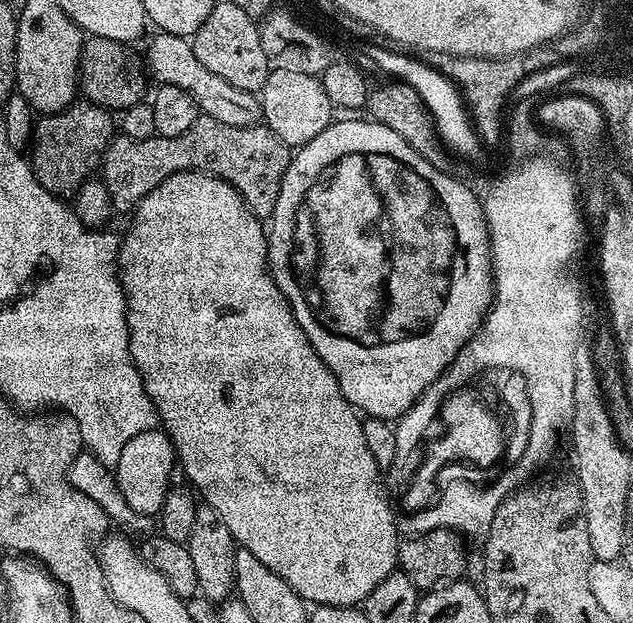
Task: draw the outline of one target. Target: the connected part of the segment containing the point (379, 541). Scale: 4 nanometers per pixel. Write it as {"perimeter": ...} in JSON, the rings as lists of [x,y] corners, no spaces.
{"perimeter":[[[186,170],[180,174],[169,176],[164,182],[157,184],[157,188],[153,188],[153,192],[146,194],[137,203],[131,216],[131,227],[128,228],[127,235],[125,233],[122,235],[119,243],[118,261],[119,283],[122,284],[123,295],[127,298],[127,327],[129,328],[131,358],[135,362],[135,367],[139,370],[139,375],[143,380],[143,386],[146,388],[147,395],[151,398],[151,403],[154,404],[155,410],[159,414],[162,429],[170,436],[171,442],[175,446],[175,456],[178,465],[181,467],[181,470],[187,473],[188,480],[192,482],[190,485],[194,487],[197,494],[197,489],[199,489],[200,495],[198,494],[198,497],[204,503],[207,503],[209,508],[213,508],[213,511],[217,512],[217,515],[225,522],[226,528],[229,528],[229,532],[232,533],[236,543],[242,549],[253,552],[253,556],[257,556],[257,560],[261,560],[261,564],[265,564],[265,568],[277,572],[277,576],[281,576],[281,580],[285,580],[285,584],[289,584],[289,588],[293,588],[293,592],[297,592],[297,596],[303,599],[304,602],[314,604],[315,606],[358,607],[369,596],[369,592],[373,592],[373,588],[377,588],[377,584],[381,584],[381,580],[385,580],[385,576],[396,573],[399,564],[399,543],[401,541],[401,531],[397,525],[397,514],[393,509],[393,503],[389,497],[389,491],[384,479],[381,477],[377,460],[373,460],[373,455],[369,453],[369,447],[365,445],[363,418],[357,413],[355,407],[349,404],[349,400],[345,400],[345,396],[341,392],[333,372],[323,363],[321,356],[317,356],[313,344],[309,344],[309,336],[305,336],[301,324],[297,324],[297,316],[293,316],[291,305],[285,300],[281,288],[277,288],[277,284],[271,279],[271,272],[267,264],[268,231],[265,229],[264,223],[249,209],[243,197],[228,182],[220,178],[214,178],[212,174],[205,174],[201,170]]]}

